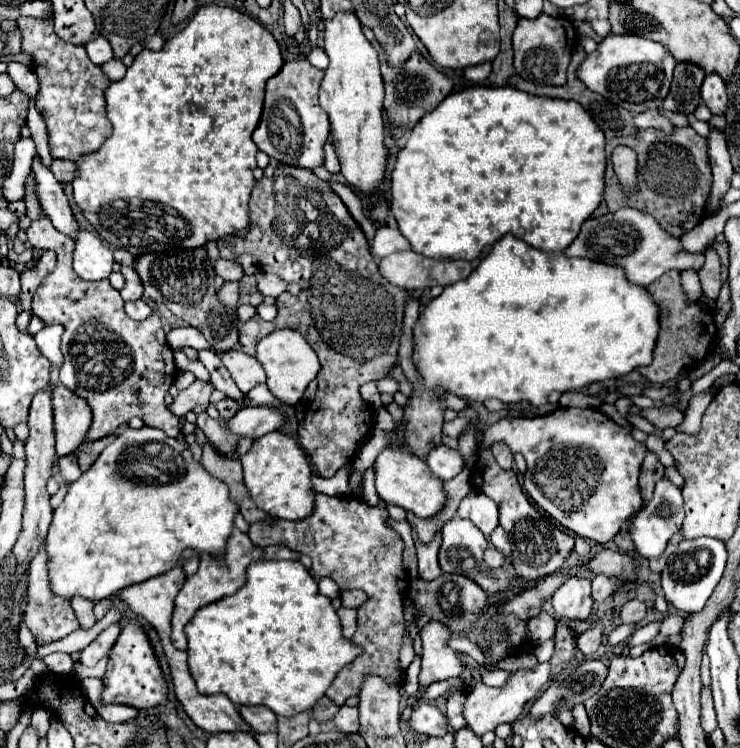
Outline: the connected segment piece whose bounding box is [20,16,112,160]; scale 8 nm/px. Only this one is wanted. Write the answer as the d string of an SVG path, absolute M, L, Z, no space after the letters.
M22 16L20 30L22 50L32 54L32 68L40 80L36 108L48 124L52 158L78 160L84 154L96 152L104 144L104 138L112 134L104 102L104 90L110 82L104 76L102 68L90 62L84 46L74 46L58 38L54 34L54 26L50 20Z

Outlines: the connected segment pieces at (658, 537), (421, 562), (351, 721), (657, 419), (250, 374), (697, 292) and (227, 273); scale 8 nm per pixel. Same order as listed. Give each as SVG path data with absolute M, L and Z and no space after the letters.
M666 476L660 478L660 482L656 482L654 498L650 500L650 504L644 510L640 510L640 514L632 520L632 526L630 526L630 536L632 536L640 556L656 558L664 552L668 540L682 526L682 520L684 520L684 506L682 504L684 504L682 502L682 490L672 480L668 480Z
M412 534L416 540L418 550L418 576L426 582L436 580L442 574L442 568L438 564L438 548L440 548L440 536L436 536L430 544L422 544L416 534Z
M342 706L332 722L342 732L358 732L358 708L356 706L354 708L352 706Z
M632 406L632 412L644 416L652 426L656 426L660 430L664 430L668 426L676 428L684 420L684 414L676 406L660 406L660 408L646 408L646 410Z
M230 350L220 354L222 364L228 368L228 372L232 374L234 382L238 384L238 388L248 394L256 384L266 382L266 374L260 366L260 362L240 350Z
M682 272L682 286L688 294L688 300L696 302L700 296L702 296L702 288L700 288L700 280L696 274L688 274L688 272Z
M222 258L216 260L214 271L224 280L240 280L242 278L242 268L234 260L222 260Z

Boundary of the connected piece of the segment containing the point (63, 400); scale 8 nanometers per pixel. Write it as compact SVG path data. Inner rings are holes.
M56 386L52 394L54 428L56 428L56 456L72 454L88 434L92 410L78 394L66 386Z

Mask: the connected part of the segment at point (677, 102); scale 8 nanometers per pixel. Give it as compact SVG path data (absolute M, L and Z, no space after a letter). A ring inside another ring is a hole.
M676 64L668 98L664 98L664 108L686 116L692 114L700 104L700 86L704 76L704 70L694 64Z

